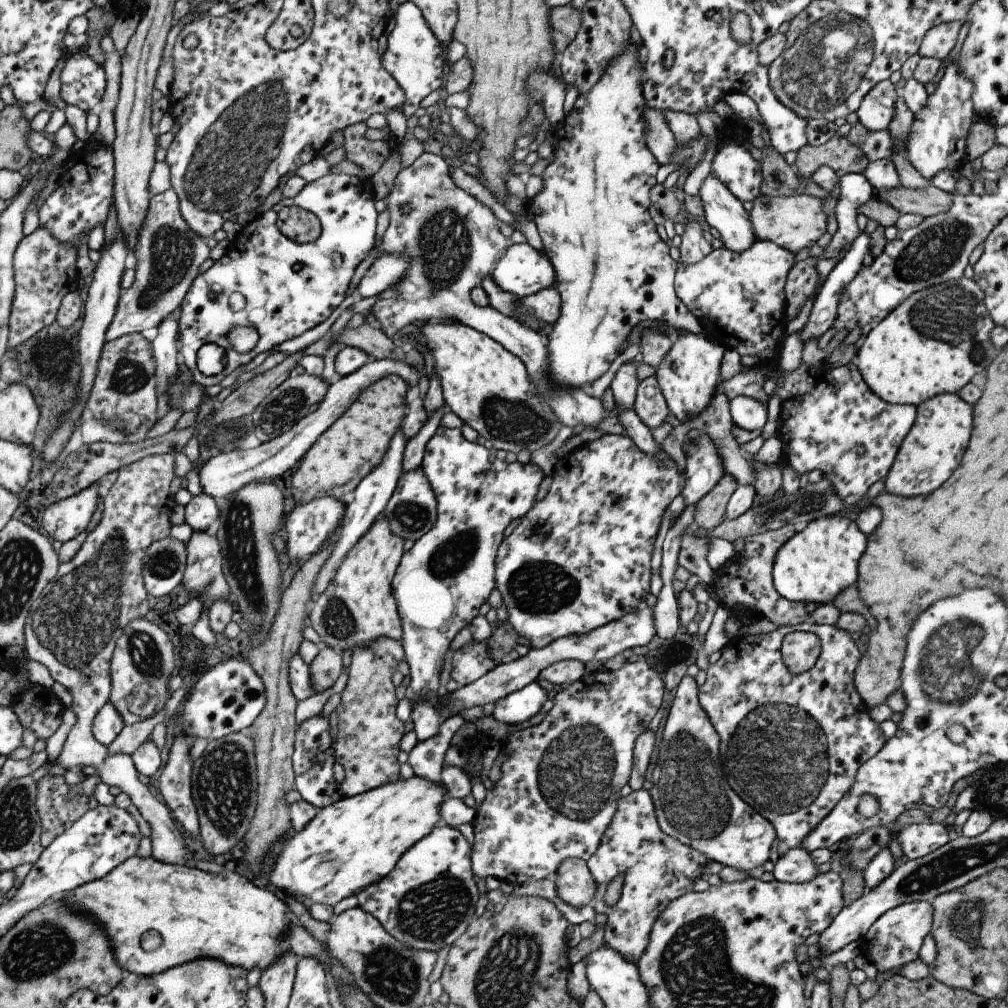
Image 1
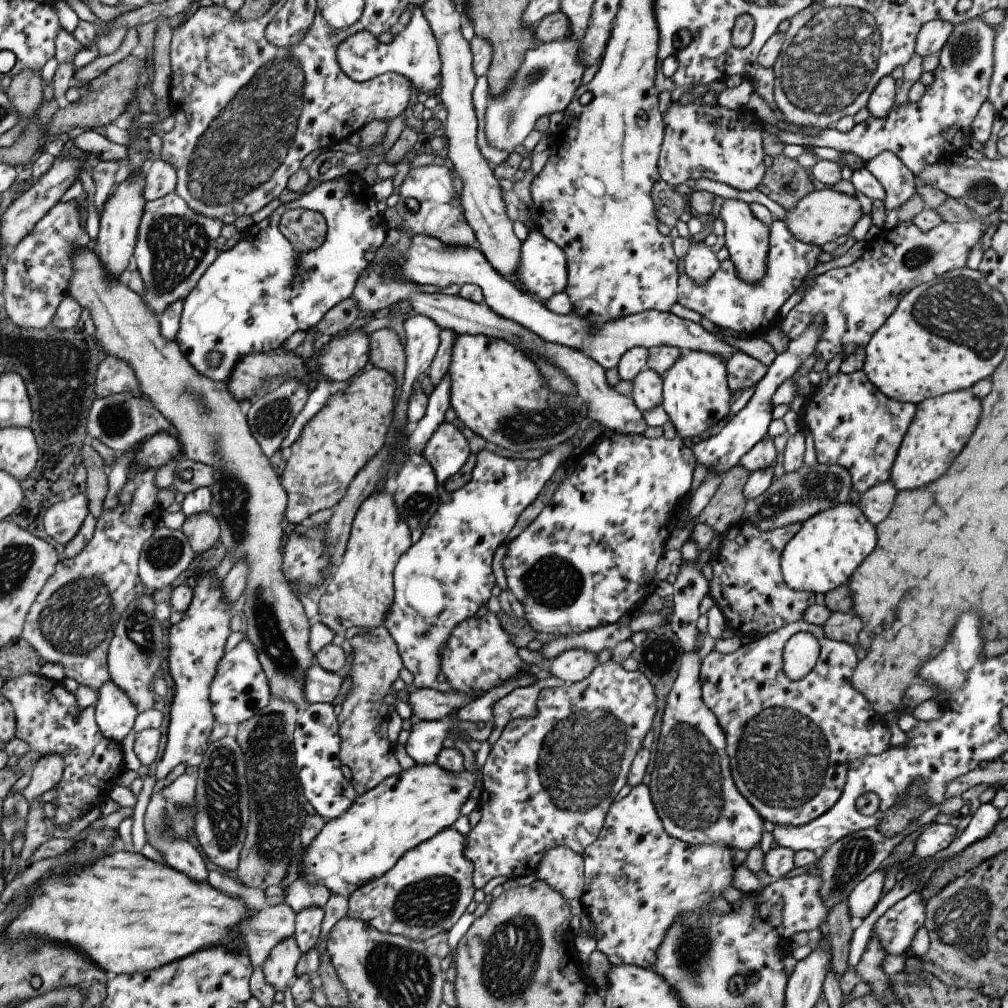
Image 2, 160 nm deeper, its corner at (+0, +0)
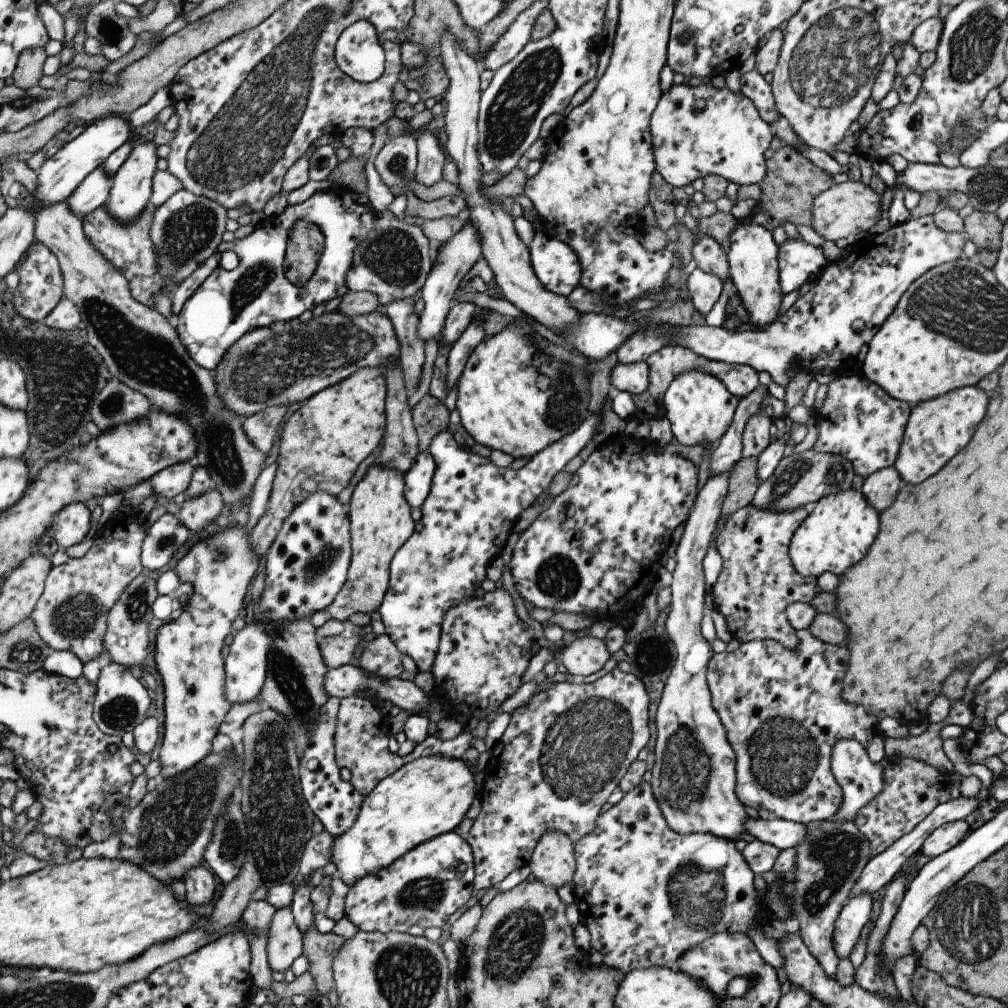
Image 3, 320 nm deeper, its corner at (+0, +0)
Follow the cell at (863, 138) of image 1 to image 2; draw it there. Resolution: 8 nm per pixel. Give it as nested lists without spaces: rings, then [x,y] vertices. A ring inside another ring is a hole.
[[[971,17],[965,22],[954,24],[947,42],[937,54],[938,63],[932,72],[933,81],[925,87],[921,98],[917,102],[894,104],[883,118],[869,116],[863,122],[855,123],[846,133],[827,128],[810,136],[801,130],[794,133],[781,131],[767,124],[763,125],[763,130],[773,133],[777,140],[779,135],[786,146],[831,147],[841,153],[853,153],[864,163],[875,158],[879,152],[891,151],[914,175],[925,165],[950,162],[953,154],[963,151],[971,139],[969,124],[988,95],[994,65],[995,31],[992,28],[981,17]]]

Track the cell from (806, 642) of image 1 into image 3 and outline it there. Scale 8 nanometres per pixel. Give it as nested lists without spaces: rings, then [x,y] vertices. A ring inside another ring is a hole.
[[[753,503],[731,513],[723,519],[723,529],[715,538],[716,549],[722,558],[722,567],[710,588],[713,608],[724,618],[729,634],[739,643],[752,640],[771,639],[788,649],[797,644],[794,628],[787,622],[784,610],[791,603],[808,603],[815,594],[816,578],[801,576],[791,564],[788,544],[793,531],[807,516],[812,505],[798,506],[790,511],[757,508]]]

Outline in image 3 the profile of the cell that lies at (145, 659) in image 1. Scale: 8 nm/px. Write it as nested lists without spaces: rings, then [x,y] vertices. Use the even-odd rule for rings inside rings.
[[[136,574],[123,592],[115,599],[109,607],[106,616],[106,631],[104,632],[104,648],[109,651],[110,660],[121,663],[131,672],[137,673],[137,666],[143,667],[143,660],[147,658],[147,646],[149,646],[149,630],[154,617],[151,613],[151,604],[157,598],[155,581],[147,574]]]

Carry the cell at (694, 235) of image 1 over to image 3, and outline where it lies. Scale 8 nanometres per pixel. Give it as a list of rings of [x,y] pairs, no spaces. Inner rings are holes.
[[[694,266],[687,277],[686,289],[694,309],[705,316],[713,308],[713,304],[717,302],[723,287],[722,282],[715,275],[705,274]]]

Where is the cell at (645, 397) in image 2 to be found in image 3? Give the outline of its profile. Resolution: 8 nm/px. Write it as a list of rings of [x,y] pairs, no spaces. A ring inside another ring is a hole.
[[[645,361],[615,363],[610,370],[611,391],[625,391],[634,395],[642,393],[648,385],[648,366]]]

